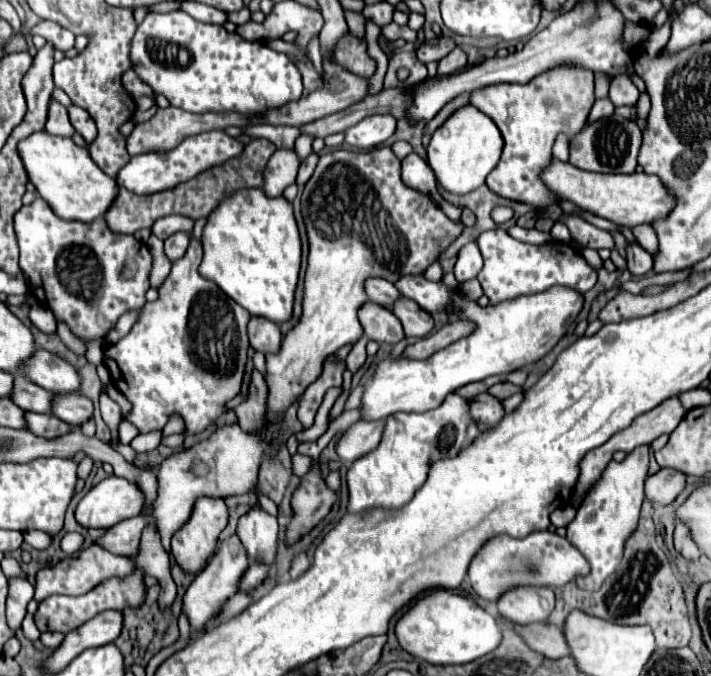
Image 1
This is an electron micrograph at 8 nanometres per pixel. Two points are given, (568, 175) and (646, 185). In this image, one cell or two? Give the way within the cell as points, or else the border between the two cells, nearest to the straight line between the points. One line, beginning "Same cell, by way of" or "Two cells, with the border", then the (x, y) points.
Same cell, by way of (606, 183)

